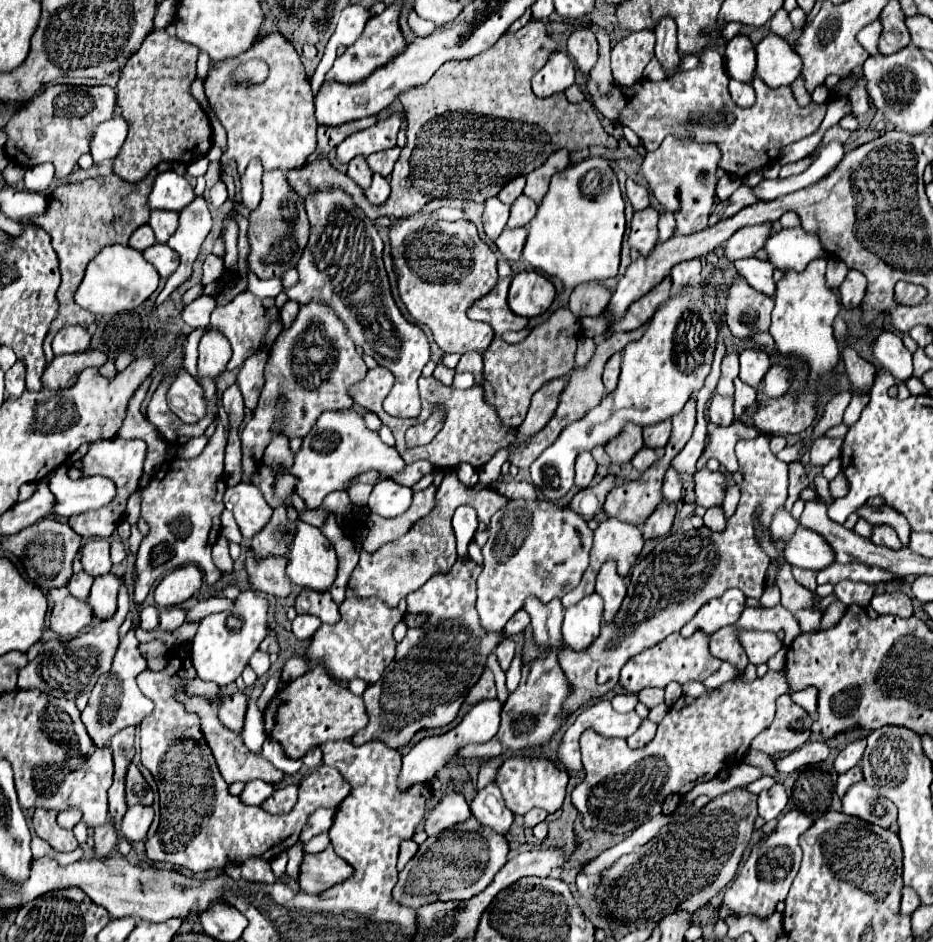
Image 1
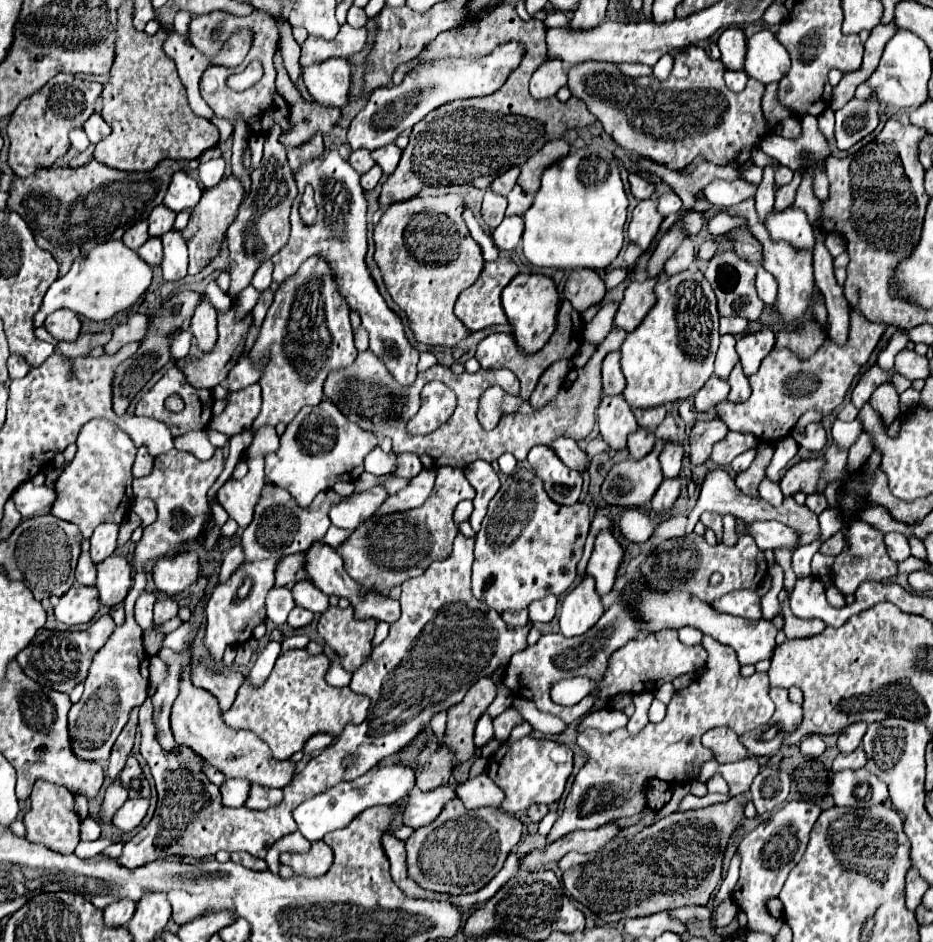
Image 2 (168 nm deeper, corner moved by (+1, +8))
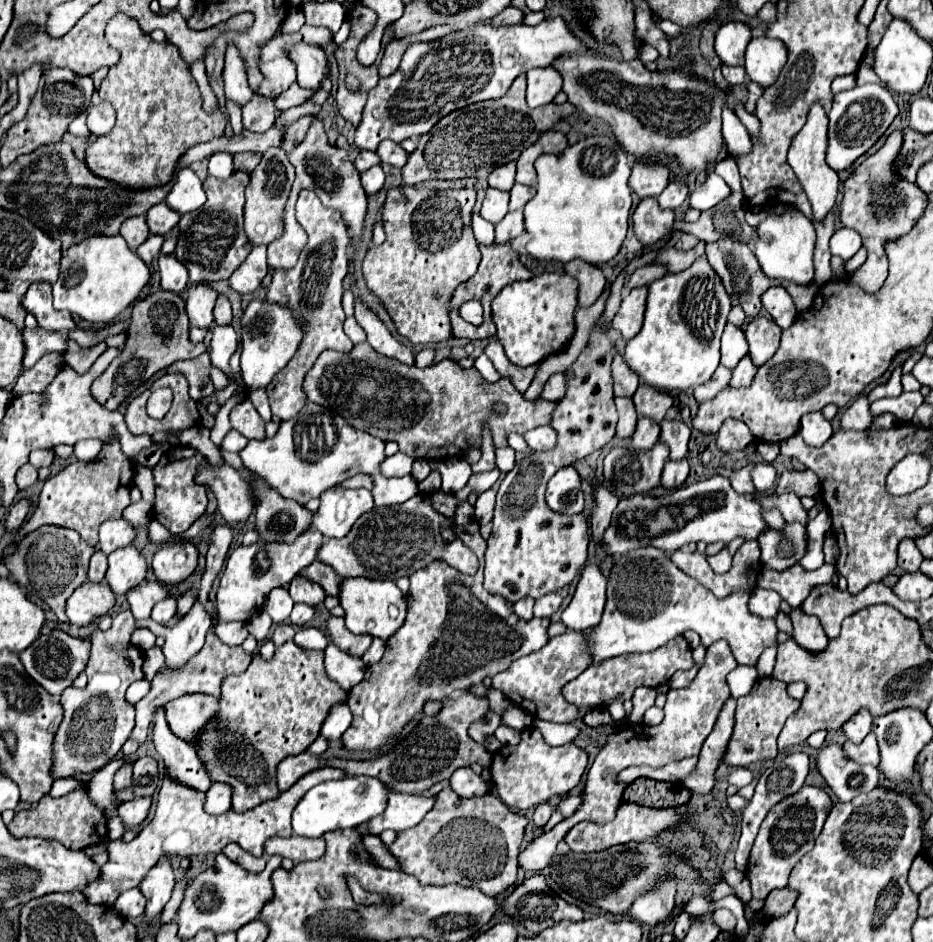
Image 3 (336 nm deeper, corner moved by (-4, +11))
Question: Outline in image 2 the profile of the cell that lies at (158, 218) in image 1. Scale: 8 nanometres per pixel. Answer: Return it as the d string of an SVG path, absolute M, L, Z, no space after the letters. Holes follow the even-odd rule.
M166 205L154 207L154 211L148 217L150 237L160 237L160 235L168 233L172 229L172 225L174 225L174 219L176 219L176 213L170 211Z

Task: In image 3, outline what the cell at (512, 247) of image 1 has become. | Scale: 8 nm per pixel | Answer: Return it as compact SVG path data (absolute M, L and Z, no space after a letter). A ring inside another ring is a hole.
M523 210L509 212L497 226L495 226L495 244L507 244L519 234L525 232L523 224Z

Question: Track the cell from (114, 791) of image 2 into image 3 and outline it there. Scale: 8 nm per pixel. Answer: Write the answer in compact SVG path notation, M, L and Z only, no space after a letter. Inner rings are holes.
M123 764L115 774L115 792L121 792L123 788L131 788L131 766Z

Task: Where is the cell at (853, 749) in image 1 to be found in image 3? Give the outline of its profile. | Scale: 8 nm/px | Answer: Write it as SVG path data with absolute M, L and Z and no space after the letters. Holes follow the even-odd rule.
M867 710L857 712L851 720L847 720L847 722L843 724L845 738L847 738L849 742L855 742L855 744L863 742L863 738L871 732L871 724L873 724L873 718L871 718L871 714L869 714Z

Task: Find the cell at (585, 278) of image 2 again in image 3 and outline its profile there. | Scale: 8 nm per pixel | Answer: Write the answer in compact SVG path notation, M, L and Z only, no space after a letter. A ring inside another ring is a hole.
M571 260L565 266L567 274L573 276L579 282L579 306L591 306L595 304L595 300L601 296L601 292L605 290L605 276L603 272L583 260Z

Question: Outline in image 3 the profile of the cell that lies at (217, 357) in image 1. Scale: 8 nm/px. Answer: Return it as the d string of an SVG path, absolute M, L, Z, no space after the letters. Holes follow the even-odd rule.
M191 284L187 294L187 314L191 326L211 328L215 322L213 308L217 302L217 292L209 284Z

